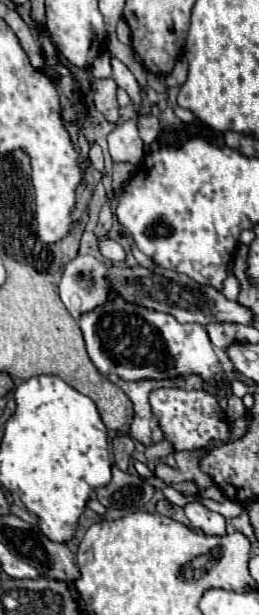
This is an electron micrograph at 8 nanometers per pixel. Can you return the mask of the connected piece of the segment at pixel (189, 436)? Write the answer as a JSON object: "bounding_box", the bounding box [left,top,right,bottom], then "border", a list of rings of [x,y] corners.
{"bounding_box":[150,389,228,449],"border":[[[156,389],[150,393],[152,413],[158,417],[166,439],[174,449],[204,449],[212,439],[228,439],[228,423],[220,415],[218,399],[210,391],[184,391],[184,389]]]}

